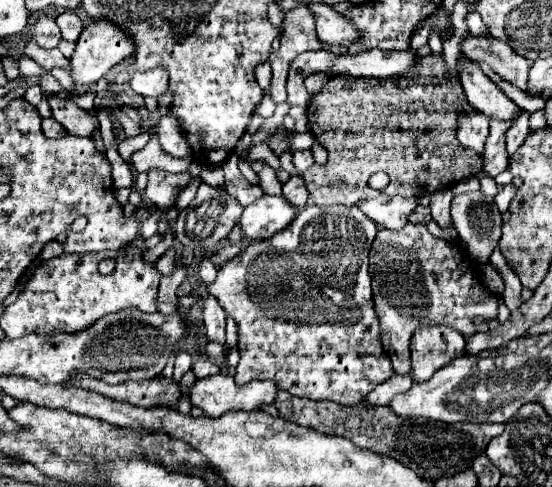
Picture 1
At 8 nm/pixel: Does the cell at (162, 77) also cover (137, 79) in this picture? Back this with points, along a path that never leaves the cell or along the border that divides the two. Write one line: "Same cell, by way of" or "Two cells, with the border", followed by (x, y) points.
Same cell, by way of (149, 80)

